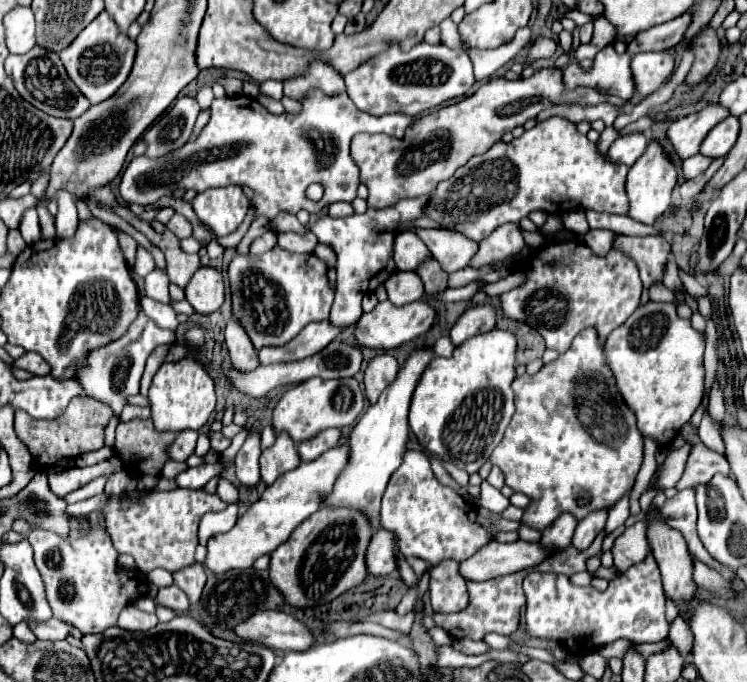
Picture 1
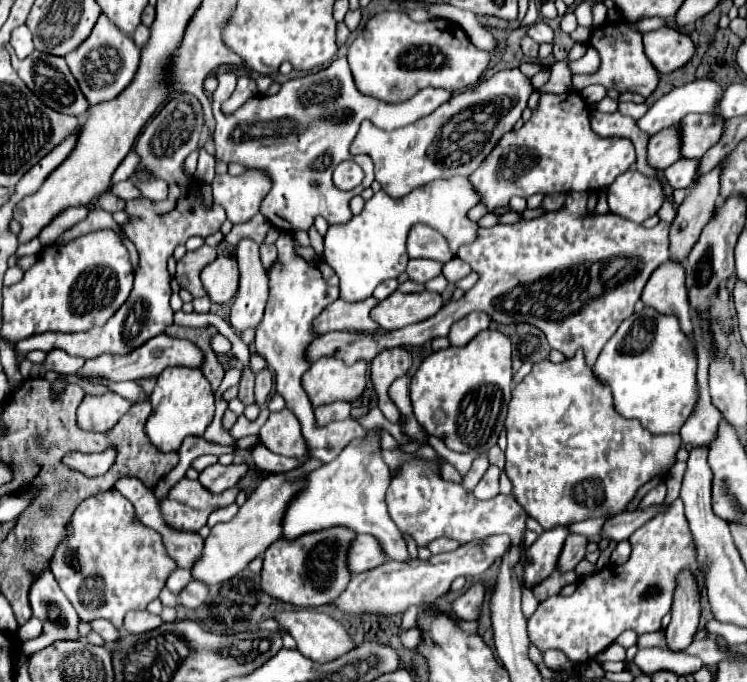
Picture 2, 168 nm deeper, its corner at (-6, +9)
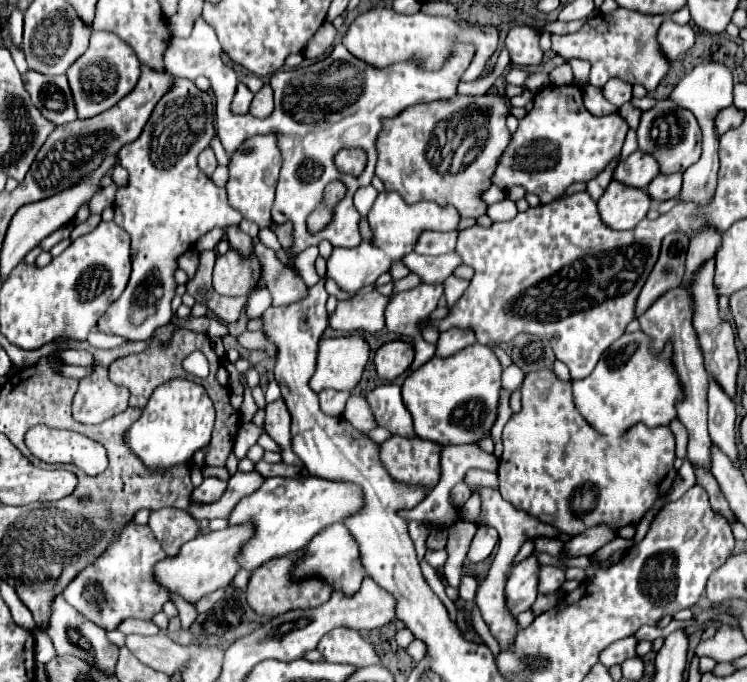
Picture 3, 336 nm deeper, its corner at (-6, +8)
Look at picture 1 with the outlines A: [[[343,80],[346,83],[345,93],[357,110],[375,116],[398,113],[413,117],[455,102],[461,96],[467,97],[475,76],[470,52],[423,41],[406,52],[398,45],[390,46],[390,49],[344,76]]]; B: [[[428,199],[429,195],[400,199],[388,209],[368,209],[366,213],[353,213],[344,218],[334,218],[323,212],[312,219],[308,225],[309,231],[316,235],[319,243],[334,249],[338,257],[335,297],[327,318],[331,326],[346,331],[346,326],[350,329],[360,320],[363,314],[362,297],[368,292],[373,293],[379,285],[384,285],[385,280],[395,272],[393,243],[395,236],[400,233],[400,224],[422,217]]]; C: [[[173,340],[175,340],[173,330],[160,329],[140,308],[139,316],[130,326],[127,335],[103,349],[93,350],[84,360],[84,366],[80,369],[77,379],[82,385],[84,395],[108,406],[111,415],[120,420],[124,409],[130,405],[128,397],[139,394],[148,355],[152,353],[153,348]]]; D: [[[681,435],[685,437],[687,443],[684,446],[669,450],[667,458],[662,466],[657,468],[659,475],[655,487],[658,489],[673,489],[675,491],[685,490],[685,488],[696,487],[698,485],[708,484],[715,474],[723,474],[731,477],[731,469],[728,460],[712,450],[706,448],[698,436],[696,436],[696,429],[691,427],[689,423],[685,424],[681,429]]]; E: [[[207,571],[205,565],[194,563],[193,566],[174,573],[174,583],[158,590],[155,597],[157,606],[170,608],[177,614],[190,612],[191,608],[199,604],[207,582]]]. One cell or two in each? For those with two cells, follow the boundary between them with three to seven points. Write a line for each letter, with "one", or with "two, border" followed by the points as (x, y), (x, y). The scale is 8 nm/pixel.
A: one
B: one
C: one
D: two, border (687, 443), (692, 446), (687, 455), (682, 474), (675, 483), (675, 487)
E: two, border (174, 583), (184, 592), (191, 607)

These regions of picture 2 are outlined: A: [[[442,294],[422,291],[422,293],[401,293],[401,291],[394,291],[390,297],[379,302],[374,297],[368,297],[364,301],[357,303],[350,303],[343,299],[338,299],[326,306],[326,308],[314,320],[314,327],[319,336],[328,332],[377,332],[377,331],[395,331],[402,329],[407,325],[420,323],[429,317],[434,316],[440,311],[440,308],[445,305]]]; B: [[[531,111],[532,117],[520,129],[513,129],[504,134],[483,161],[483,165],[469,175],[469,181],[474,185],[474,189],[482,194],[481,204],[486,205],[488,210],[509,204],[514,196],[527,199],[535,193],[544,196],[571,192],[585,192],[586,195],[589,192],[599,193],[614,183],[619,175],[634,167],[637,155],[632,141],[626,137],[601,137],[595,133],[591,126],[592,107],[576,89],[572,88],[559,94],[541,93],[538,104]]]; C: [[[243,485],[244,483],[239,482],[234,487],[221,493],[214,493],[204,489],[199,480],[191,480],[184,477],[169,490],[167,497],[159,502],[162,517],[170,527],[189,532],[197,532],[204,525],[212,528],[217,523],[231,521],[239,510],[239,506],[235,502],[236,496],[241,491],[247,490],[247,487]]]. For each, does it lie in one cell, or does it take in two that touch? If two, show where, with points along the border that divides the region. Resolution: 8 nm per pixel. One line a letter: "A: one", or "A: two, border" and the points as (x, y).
A: two, border (379, 303), (371, 310), (370, 315), (380, 330)
B: one
C: two, border (235, 502), (216, 508), (207, 517), (207, 524)

